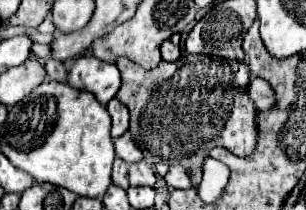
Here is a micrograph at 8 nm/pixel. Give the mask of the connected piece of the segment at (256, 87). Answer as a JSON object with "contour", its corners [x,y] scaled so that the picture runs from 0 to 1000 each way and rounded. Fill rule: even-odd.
{"contour":[[[824,367],[824,405],[810,414],[810,452],[824,452],[843,529],[869,529],[869,519],[889,519],[902,500],[902,443],[850,367]]]}

